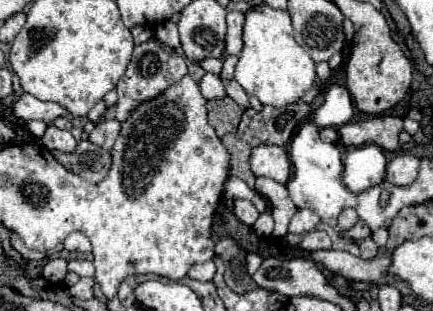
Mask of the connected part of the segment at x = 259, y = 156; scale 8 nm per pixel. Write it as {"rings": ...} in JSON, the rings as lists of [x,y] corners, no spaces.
{"rings":[[[254,145],[250,151],[250,169],[256,177],[270,177],[286,183],[290,177],[290,159],[280,145]]]}

